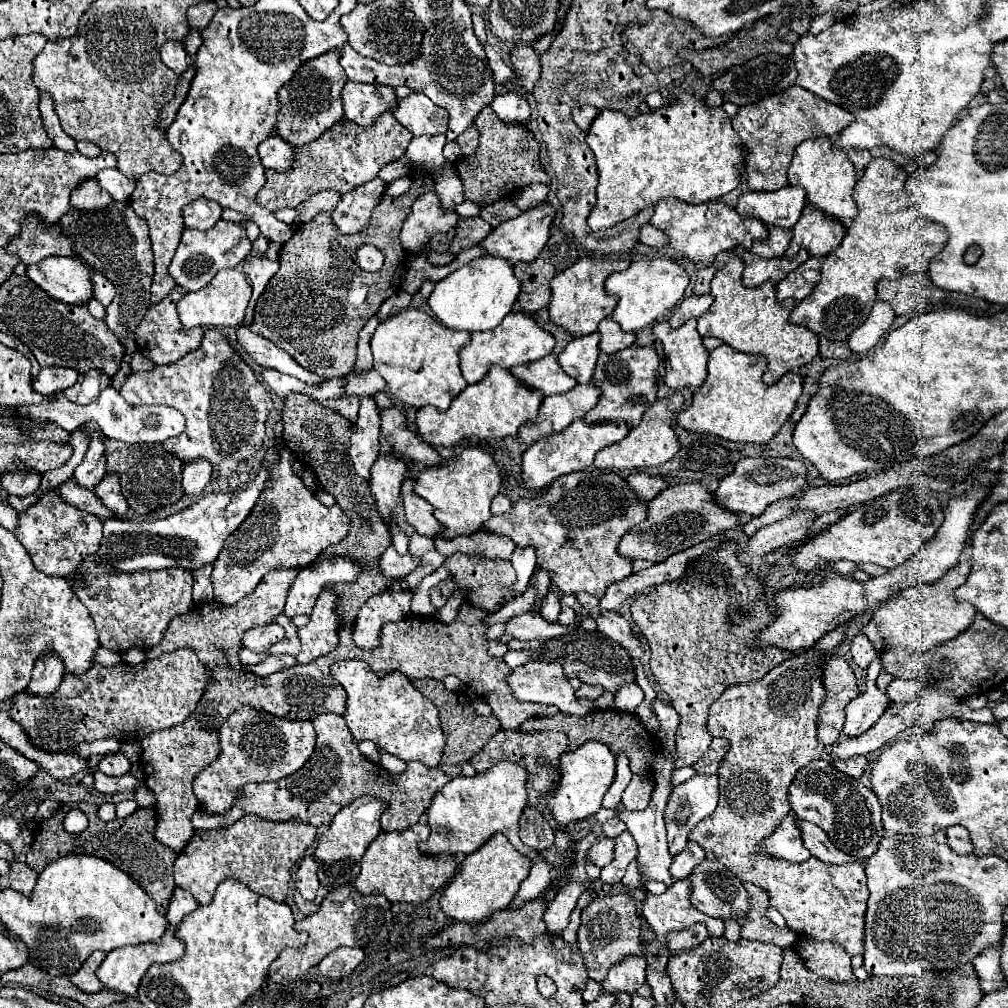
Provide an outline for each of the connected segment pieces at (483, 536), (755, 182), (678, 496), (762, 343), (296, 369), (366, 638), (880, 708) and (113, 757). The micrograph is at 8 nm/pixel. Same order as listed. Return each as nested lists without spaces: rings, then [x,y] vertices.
[[[478,532],[474,536],[464,536],[464,538],[452,538],[452,540],[434,540],[436,550],[440,554],[454,554],[454,552],[464,552],[464,554],[484,554],[486,558],[500,556],[500,558],[510,558],[514,552],[516,544],[508,536],[496,536],[488,532]]]
[[[796,84],[766,100],[738,108],[738,114],[732,120],[732,128],[740,136],[742,146],[746,150],[744,170],[748,176],[748,188],[766,190],[766,192],[784,188],[788,184],[786,172],[792,162],[794,148],[804,140],[840,134],[850,122],[852,122],[852,114],[848,114],[844,108]]]
[[[686,482],[668,486],[662,490],[652,502],[648,502],[648,514],[638,524],[632,526],[618,544],[618,554],[630,560],[650,560],[662,562],[678,550],[686,550],[690,546],[700,544],[708,536],[724,534],[738,526],[738,516],[730,510],[720,508],[714,502],[714,496],[700,482]]]
[[[730,254],[726,266],[716,272],[716,276],[712,278],[710,292],[714,296],[714,304],[698,318],[698,332],[700,336],[720,338],[738,352],[764,356],[768,360],[768,366],[764,370],[762,380],[764,384],[774,384],[786,372],[808,364],[818,354],[818,336],[804,326],[794,326],[788,322],[788,314],[794,308],[794,300],[778,302],[772,282],[764,282],[756,288],[744,288],[742,270],[742,260]]]
[[[238,326],[236,330],[236,338],[238,338],[238,344],[246,350],[246,354],[260,366],[266,366],[266,368],[274,368],[282,374],[288,374],[288,376],[294,376],[302,382],[308,382],[308,384],[316,384],[316,382],[322,382],[320,376],[304,370],[302,366],[298,366],[284,350],[280,350],[278,346],[274,346],[270,340],[250,332],[248,326]]]
[[[384,590],[372,596],[358,612],[356,628],[354,628],[354,642],[360,648],[376,648],[378,646],[378,632],[382,624],[400,622],[402,618],[410,618],[410,590]]]
[[[878,651],[876,662],[872,662],[872,666],[866,670],[868,672],[866,690],[846,706],[846,722],[844,724],[848,724],[848,736],[864,734],[870,726],[874,726],[874,722],[884,714],[884,710],[890,704],[888,696],[876,688],[876,678],[882,670],[882,666],[880,666],[881,653]]]
[[[114,752],[114,754],[108,754],[100,760],[98,770],[108,776],[122,776],[130,770],[130,762],[124,758],[122,752]]]

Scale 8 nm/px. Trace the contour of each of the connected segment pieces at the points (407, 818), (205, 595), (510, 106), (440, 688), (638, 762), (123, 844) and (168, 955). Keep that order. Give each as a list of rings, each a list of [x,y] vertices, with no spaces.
[[[322,714],[312,720],[314,730],[318,734],[316,748],[312,758],[304,768],[294,772],[292,776],[286,776],[276,782],[262,782],[262,784],[252,784],[244,786],[244,798],[232,806],[228,814],[204,814],[196,812],[192,816],[192,826],[194,830],[202,828],[224,828],[234,824],[240,816],[244,814],[256,814],[266,820],[276,820],[276,822],[288,822],[288,820],[300,820],[312,826],[326,826],[332,822],[332,818],[338,814],[338,810],[346,804],[350,804],[354,798],[360,796],[376,796],[388,804],[386,808],[386,832],[394,830],[404,830],[408,826],[414,826],[424,810],[428,808],[434,792],[438,792],[452,776],[444,774],[440,766],[428,768],[422,762],[408,762],[406,770],[402,774],[392,774],[388,770],[382,772],[378,764],[362,756],[358,750],[358,742],[350,734],[346,722],[342,716],[336,714]]]
[[[212,564],[202,566],[200,570],[192,572],[193,575],[193,598],[196,604],[208,602],[212,600],[212,584],[210,584],[210,572],[212,572]]]
[[[514,92],[498,94],[490,106],[498,114],[498,118],[506,124],[526,124],[530,118],[528,100]]]
[[[416,680],[414,686],[424,696],[428,696],[428,700],[432,700],[440,710],[440,724],[442,724],[442,732],[446,736],[446,746],[444,746],[444,754],[442,754],[440,764],[468,762],[500,730],[500,722],[492,714],[490,716],[478,716],[472,710],[466,694],[448,692],[440,680]]]
[[[592,710],[586,716],[568,716],[558,712],[556,716],[546,716],[546,718],[530,718],[520,726],[522,732],[534,732],[534,730],[560,730],[568,736],[568,750],[578,748],[580,744],[588,740],[598,740],[610,748],[614,756],[626,754],[630,758],[630,770],[632,774],[638,776],[652,776],[654,774],[654,760],[660,754],[660,742],[656,740],[654,734],[646,730],[642,720],[636,714],[620,712],[620,710]]]
[[[72,802],[60,804],[56,814],[50,820],[40,822],[40,828],[34,832],[34,842],[32,842],[30,850],[26,852],[26,858],[28,858],[26,864],[40,874],[50,862],[54,862],[66,854],[92,854],[92,856],[106,858],[106,860],[114,862],[118,868],[124,868],[126,874],[130,874],[144,890],[148,890],[148,894],[158,904],[160,914],[166,914],[166,908],[168,908],[172,894],[174,894],[174,888],[176,888],[172,874],[174,874],[174,860],[176,860],[178,852],[156,840],[156,836],[154,836],[154,828],[156,828],[154,806],[138,808],[134,814],[130,814],[126,818],[116,818],[112,822],[104,822],[98,818],[98,814],[96,814],[98,806],[96,804],[76,802],[74,806],[84,810],[84,814],[88,816],[90,824],[88,824],[86,832],[68,834],[64,830],[62,820],[64,820],[66,812],[72,808]]]
[[[168,928],[164,932],[164,936],[156,942],[148,942],[148,944],[140,944],[140,946],[124,946],[124,948],[116,948],[112,952],[108,952],[108,956],[104,958],[104,962],[100,964],[100,968],[96,970],[98,980],[102,982],[102,986],[106,990],[114,990],[114,992],[122,992],[130,998],[136,996],[140,978],[144,976],[144,972],[156,964],[156,962],[172,962],[178,960],[184,954],[184,944],[174,936],[174,928]]]

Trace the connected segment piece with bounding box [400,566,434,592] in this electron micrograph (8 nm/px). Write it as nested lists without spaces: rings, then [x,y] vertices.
[[[418,566],[414,572],[410,572],[410,574],[406,574],[404,578],[400,578],[402,582],[408,582],[408,588],[412,590],[412,592],[416,592],[416,588],[418,588],[418,582],[426,576],[426,574],[432,574],[434,570],[432,570],[432,566]]]

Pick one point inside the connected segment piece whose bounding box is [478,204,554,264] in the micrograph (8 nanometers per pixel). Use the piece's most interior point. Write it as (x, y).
(521, 239)

